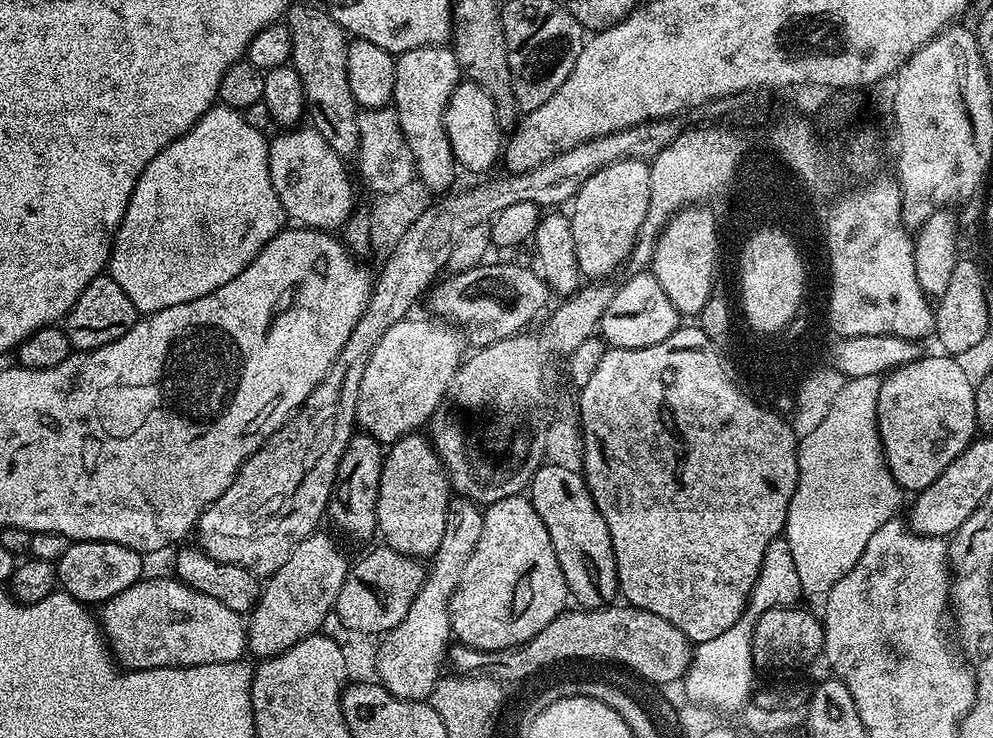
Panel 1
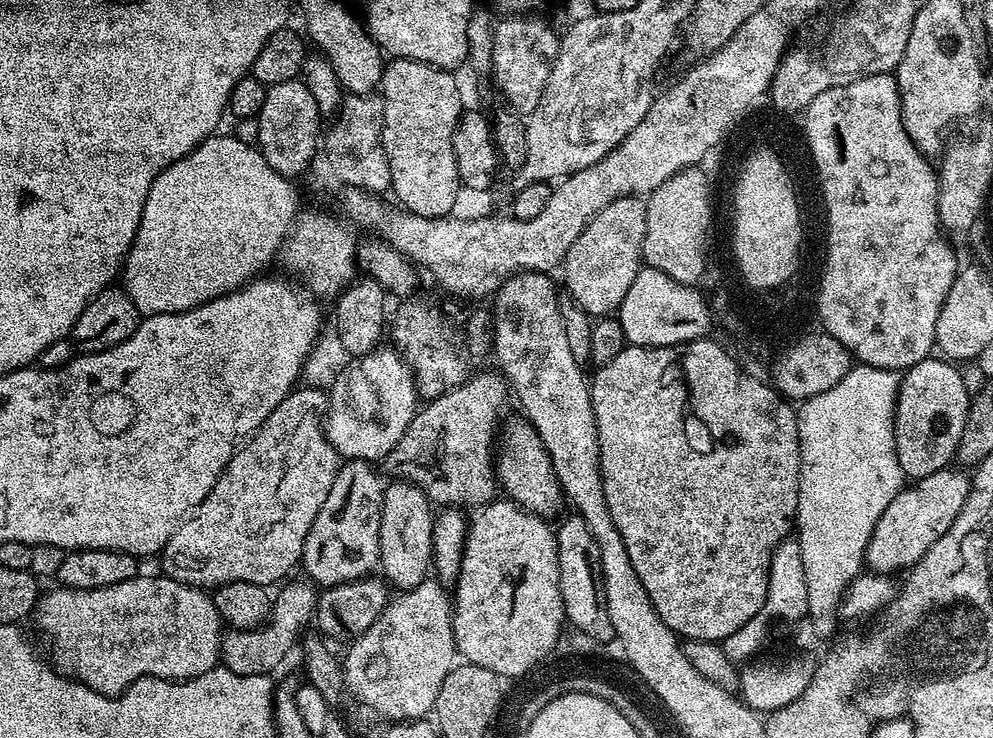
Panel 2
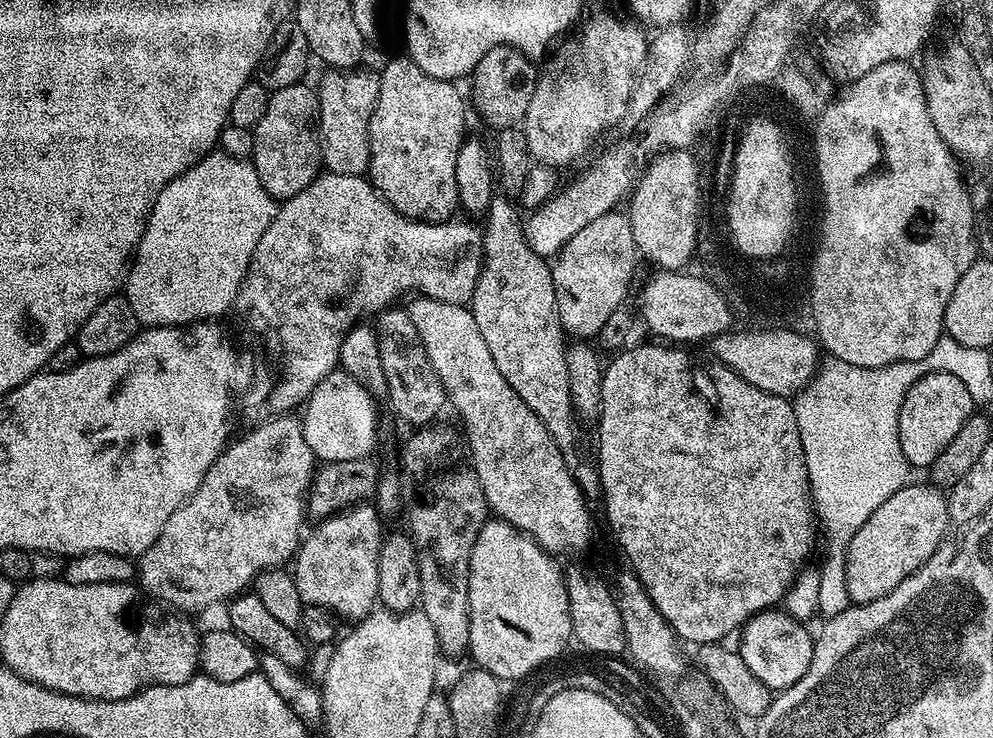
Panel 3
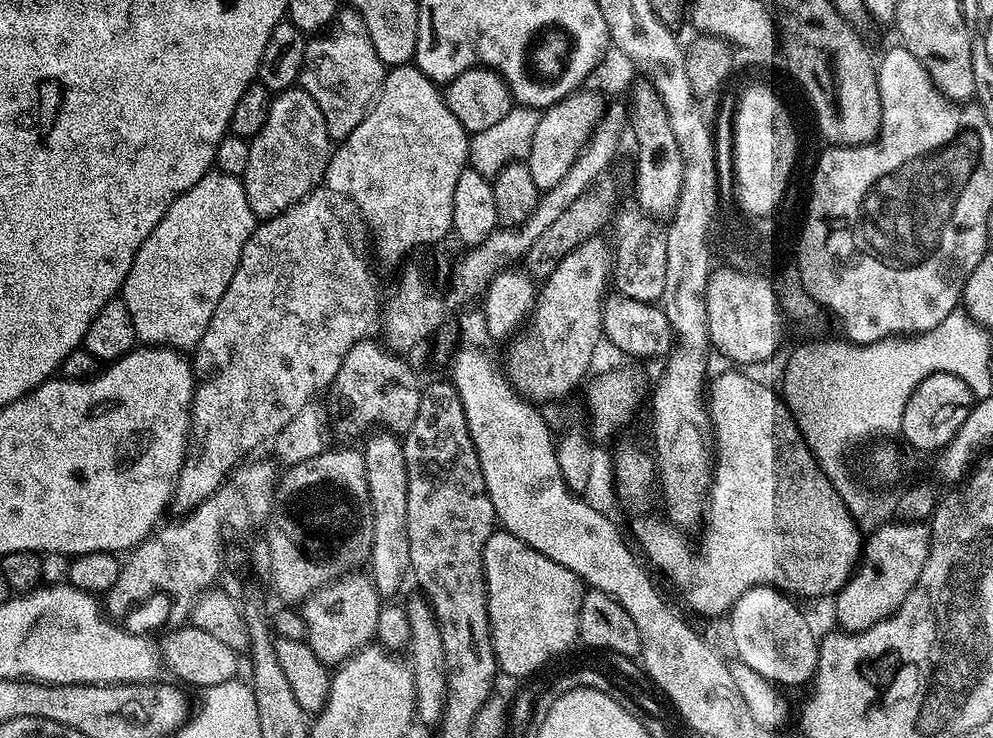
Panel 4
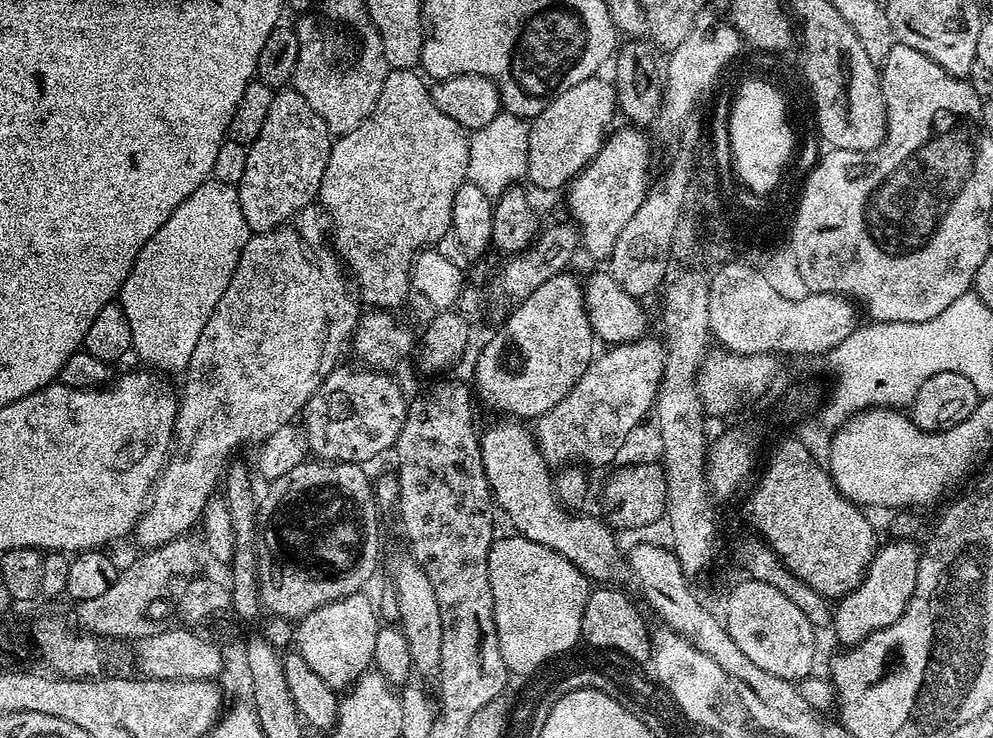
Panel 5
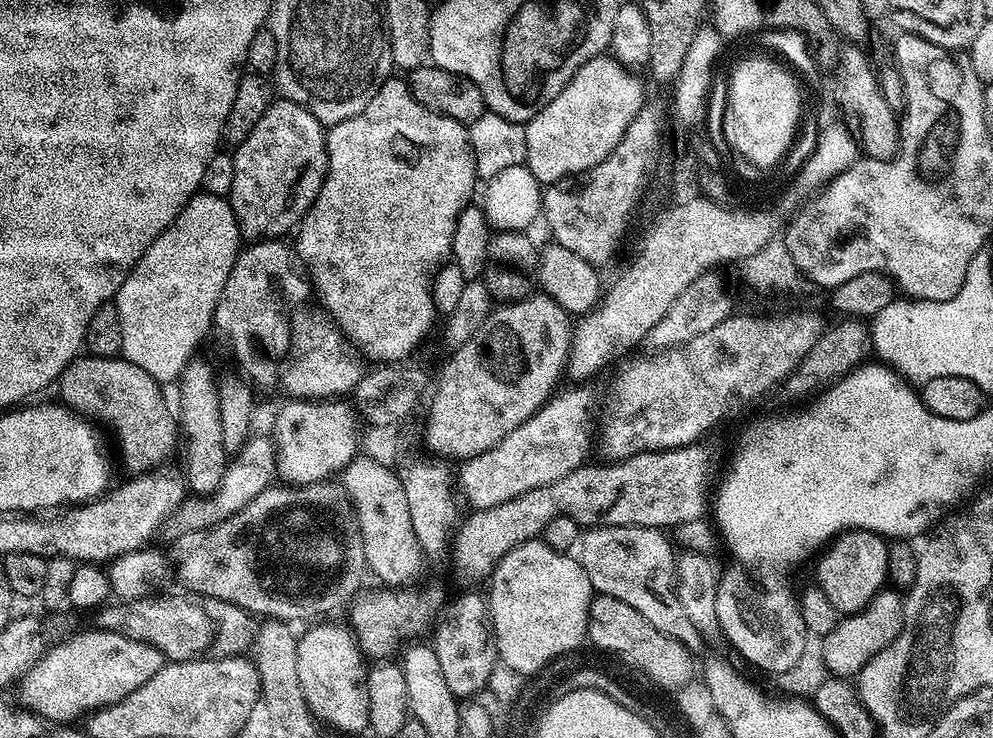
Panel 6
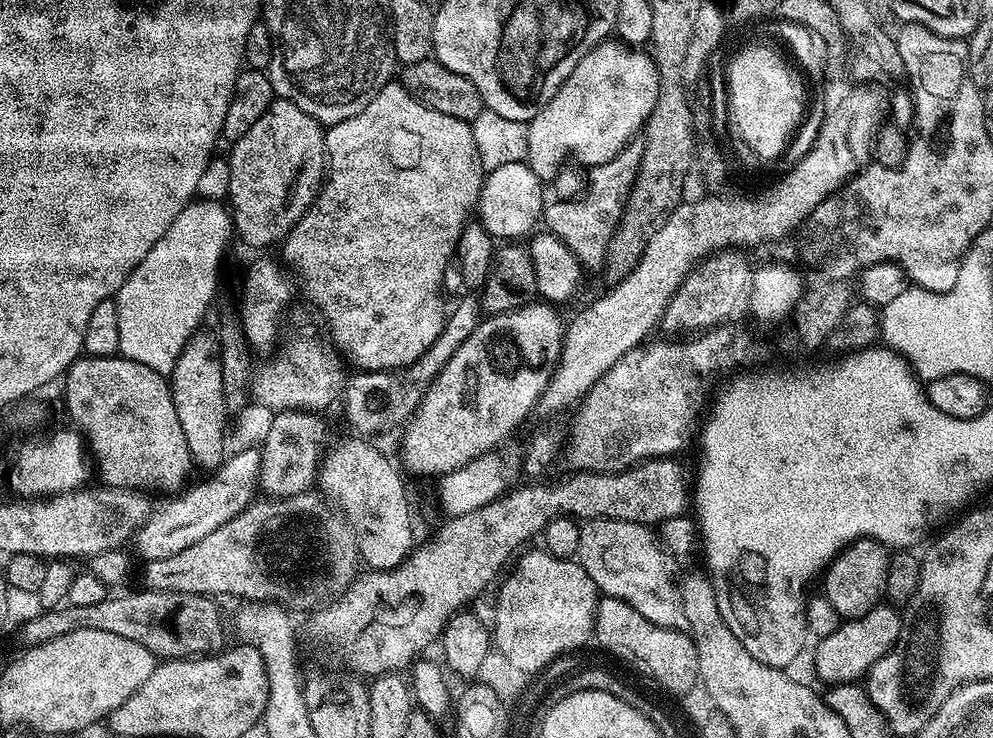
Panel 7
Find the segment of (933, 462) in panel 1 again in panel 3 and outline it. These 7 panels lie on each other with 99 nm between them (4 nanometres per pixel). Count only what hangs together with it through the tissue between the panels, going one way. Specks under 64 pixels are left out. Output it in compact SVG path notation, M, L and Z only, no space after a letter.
M927 372L922 379L914 382L914 386L910 386L898 414L898 442L902 446L902 454L906 454L909 465L913 469L927 469L942 454L946 446L951 444L951 440L958 434L958 430L962 429L963 424L973 412L974 405L970 398L970 390L966 390L966 386L962 386L962 382L958 382L958 378L954 378L954 374Z

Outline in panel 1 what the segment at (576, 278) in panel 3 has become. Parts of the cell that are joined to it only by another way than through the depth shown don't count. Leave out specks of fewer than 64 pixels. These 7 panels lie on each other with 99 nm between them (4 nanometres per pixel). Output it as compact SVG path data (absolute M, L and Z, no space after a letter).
M619 160L613 164L607 164L602 170L598 170L578 190L576 199L571 201L570 219L572 221L572 233L576 246L576 257L581 273L588 278L608 278L616 267L623 265L636 245L636 239L640 236L640 228L646 218L646 210L650 206L650 167L642 160Z

